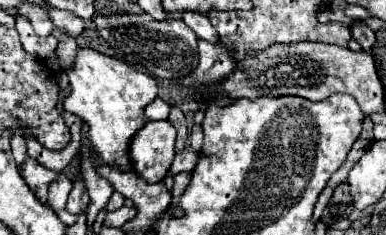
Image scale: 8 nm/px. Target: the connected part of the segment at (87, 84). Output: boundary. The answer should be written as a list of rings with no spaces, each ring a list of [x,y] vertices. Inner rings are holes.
[[[77,49],[73,67],[65,71],[69,77],[71,93],[65,99],[65,111],[79,115],[85,123],[89,123],[89,139],[91,149],[99,155],[101,163],[107,165],[129,165],[127,145],[131,137],[145,125],[143,109],[157,97],[157,83],[153,77],[133,69],[125,61],[103,55],[95,49]]]

